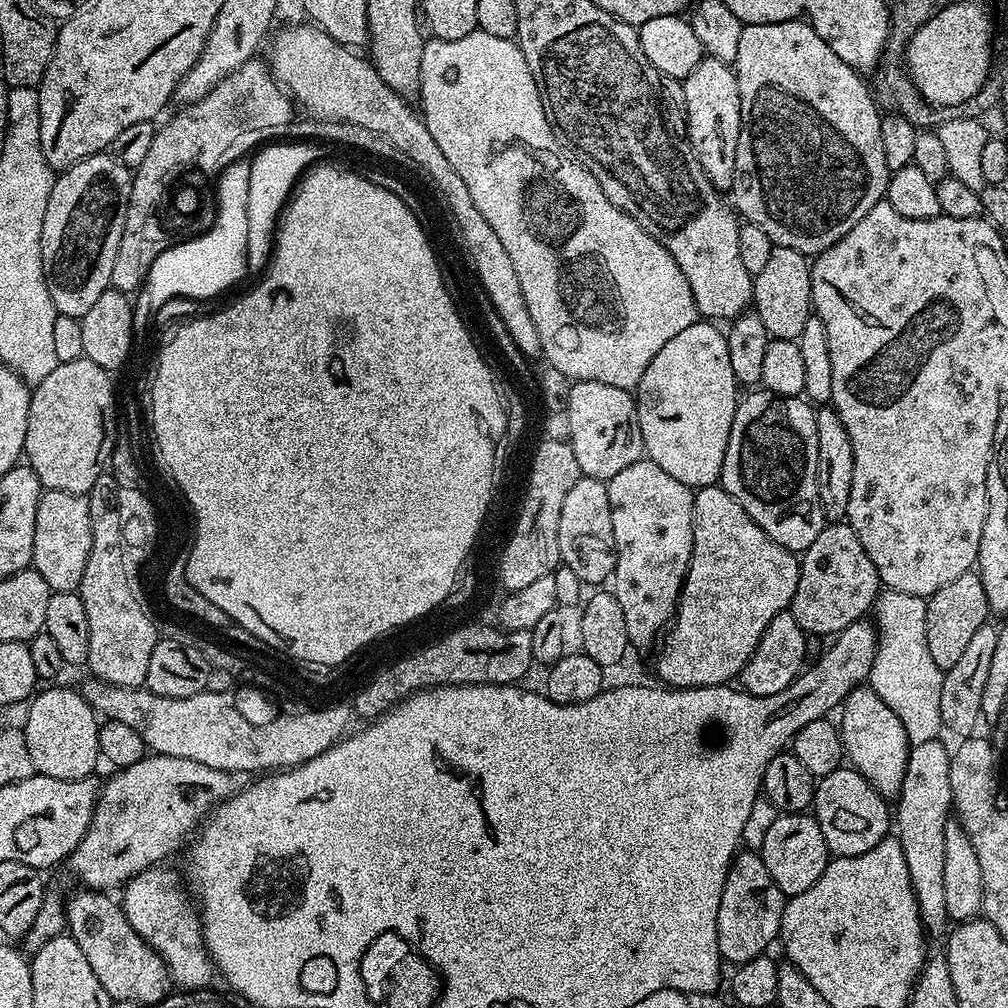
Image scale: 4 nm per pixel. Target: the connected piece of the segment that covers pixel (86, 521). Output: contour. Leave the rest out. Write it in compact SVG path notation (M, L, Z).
M45 491L38 502L38 514L34 522L34 554L31 567L52 587L53 592L74 592L79 589L86 562L90 558L92 545L92 523L87 495L79 496L73 492Z

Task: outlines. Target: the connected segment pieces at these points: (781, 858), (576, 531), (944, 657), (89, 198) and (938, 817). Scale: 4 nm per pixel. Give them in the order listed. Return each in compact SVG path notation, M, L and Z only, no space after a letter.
M780 814L777 817L765 830L764 841L758 845L758 851L766 862L766 870L770 870L770 878L778 882L785 897L797 896L802 894L802 890L810 890L810 886L822 878L822 870L826 870L830 853L815 815Z
M581 476L578 482L574 482L574 486L570 486L570 491L566 494L566 498L562 502L562 510L558 518L558 550L560 551L560 564L563 567L574 570L574 574L578 574L581 585L588 586L588 584L596 584L592 586L600 586L604 579L611 577L616 571L616 550L614 548L614 538L612 537L612 527L608 521L609 502L608 502L608 486L605 481L595 480L589 476Z
M975 571L954 578L954 582L946 582L942 590L927 597L926 610L926 646L930 646L930 658L941 670L954 666L966 651L966 645L976 631L989 623L988 599L986 590L982 590L982 582Z
M111 154L80 160L53 179L46 218L42 218L42 270L59 315L84 316L110 287L131 185L132 172Z
M937 738L911 745L904 782L899 790L898 799L895 801L897 804L894 804L894 832L902 846L907 869L910 870L910 882L920 907L920 919L924 921L924 927L929 933L940 931L943 933L944 924L949 923L946 893L944 892L944 869L946 867L946 822L954 812L952 787L950 786L952 754L949 745L944 745L942 741L943 739Z

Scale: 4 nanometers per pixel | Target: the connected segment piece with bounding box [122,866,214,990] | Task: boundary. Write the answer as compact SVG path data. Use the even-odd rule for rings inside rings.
M153 866L145 872L139 872L132 877L127 884L123 885L124 900L122 907L130 926L134 926L137 934L144 939L152 949L164 959L170 973L170 980L173 985L178 985L181 989L207 989L212 983L212 972L214 976L214 965L207 948L204 947L204 926L200 922L200 913L193 897L184 893L184 888L180 885L180 876L168 866Z

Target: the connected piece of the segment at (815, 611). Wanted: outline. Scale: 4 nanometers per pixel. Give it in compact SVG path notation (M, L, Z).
M847 522L825 523L823 530L799 557L800 573L790 605L792 616L809 637L835 637L850 625L863 621L881 591L880 576L870 554L862 550L858 534Z

